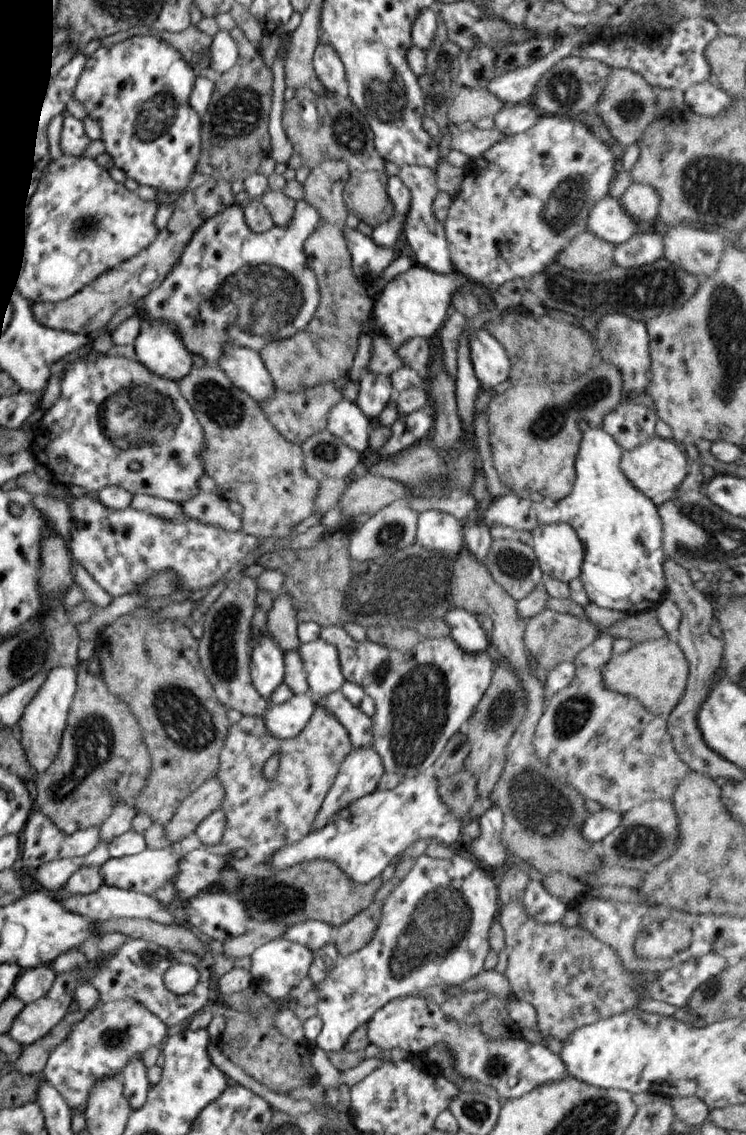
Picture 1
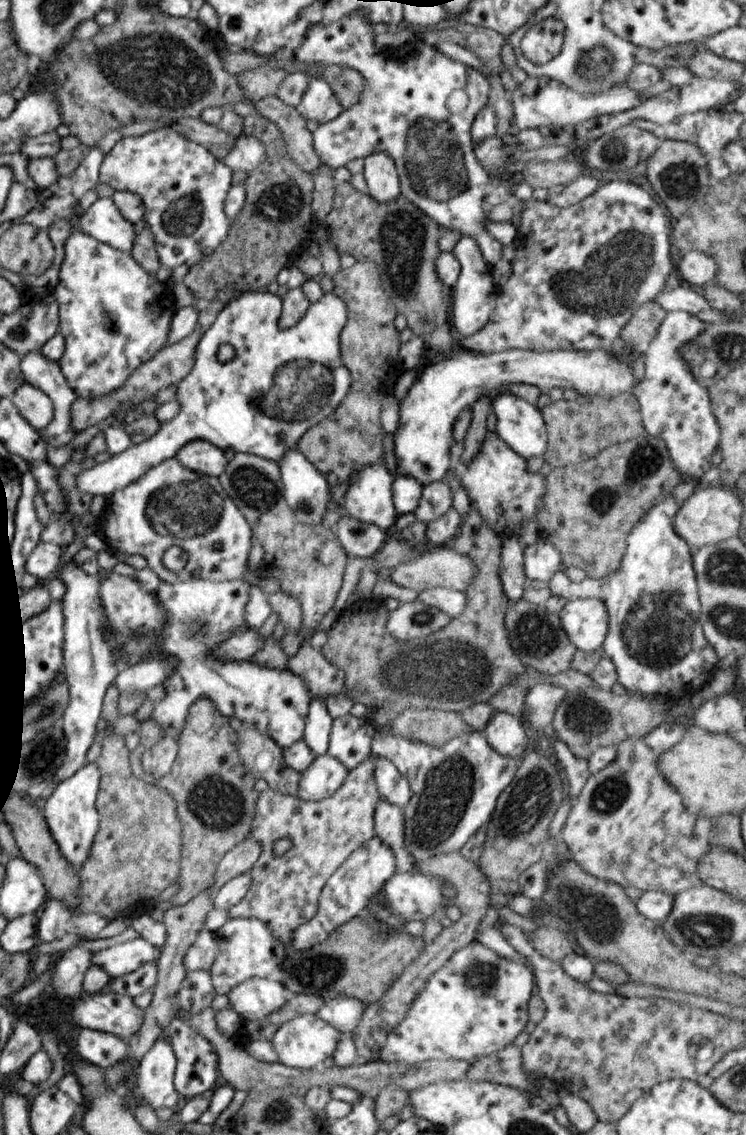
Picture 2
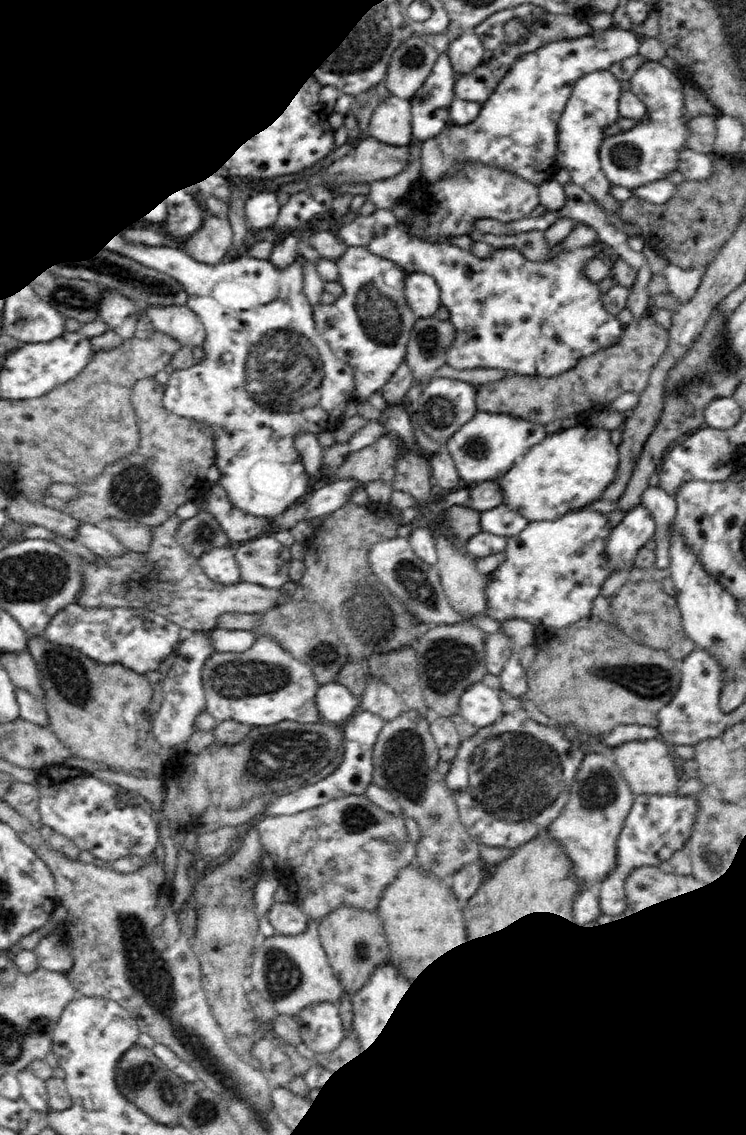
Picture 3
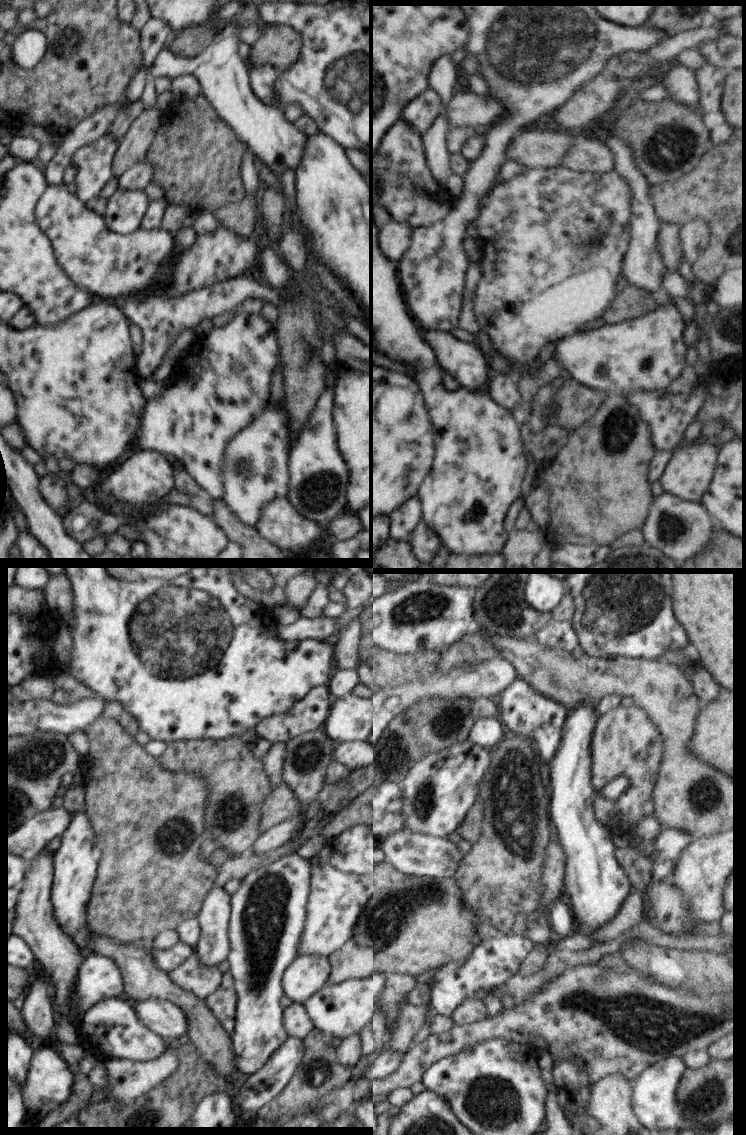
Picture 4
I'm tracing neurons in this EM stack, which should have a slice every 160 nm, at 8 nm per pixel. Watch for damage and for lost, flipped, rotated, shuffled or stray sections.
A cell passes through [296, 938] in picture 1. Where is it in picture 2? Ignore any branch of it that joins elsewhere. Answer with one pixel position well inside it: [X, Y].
[344, 1014]

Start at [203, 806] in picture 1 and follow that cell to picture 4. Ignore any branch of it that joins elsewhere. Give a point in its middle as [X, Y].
[280, 805]

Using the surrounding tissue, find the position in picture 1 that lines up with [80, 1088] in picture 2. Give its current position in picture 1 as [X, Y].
[61, 1008]

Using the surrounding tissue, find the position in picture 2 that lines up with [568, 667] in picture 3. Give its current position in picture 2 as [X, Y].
[594, 526]

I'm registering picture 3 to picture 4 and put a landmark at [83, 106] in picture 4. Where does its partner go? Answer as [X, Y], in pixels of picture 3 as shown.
[704, 61]

